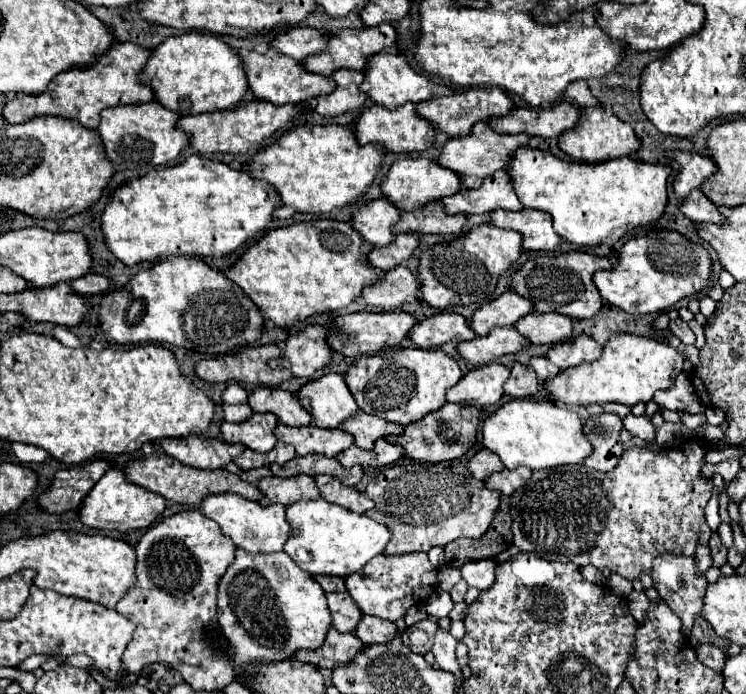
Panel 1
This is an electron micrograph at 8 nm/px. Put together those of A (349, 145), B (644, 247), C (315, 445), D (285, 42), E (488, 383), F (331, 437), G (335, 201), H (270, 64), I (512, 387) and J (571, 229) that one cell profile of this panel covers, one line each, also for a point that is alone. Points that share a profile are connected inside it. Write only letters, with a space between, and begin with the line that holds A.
A G
B
C F
D
E
H
I
J

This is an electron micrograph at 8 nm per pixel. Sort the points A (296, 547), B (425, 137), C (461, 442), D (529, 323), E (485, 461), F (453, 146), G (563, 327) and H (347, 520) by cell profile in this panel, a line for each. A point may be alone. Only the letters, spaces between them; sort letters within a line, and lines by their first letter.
A H
B
C
D G
E
F

